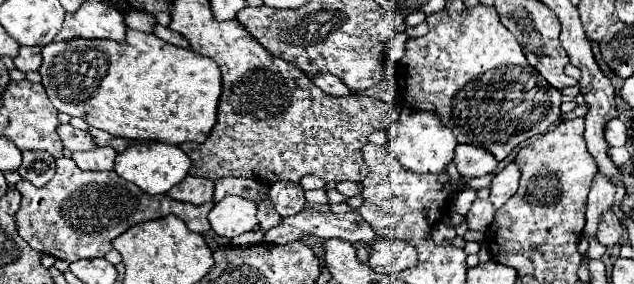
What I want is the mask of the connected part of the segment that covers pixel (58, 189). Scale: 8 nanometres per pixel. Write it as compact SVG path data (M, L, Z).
M68 157L56 159L56 175L48 181L48 185L34 187L30 181L18 181L16 189L22 195L22 203L16 213L18 235L34 251L48 253L68 263L104 257L112 249L112 239L122 235L128 227L142 221L160 219L170 213L182 219L190 231L204 235L212 229L208 223L208 213L212 211L214 201L206 205L192 205L174 201L168 195L146 195L114 171L82 171Z

